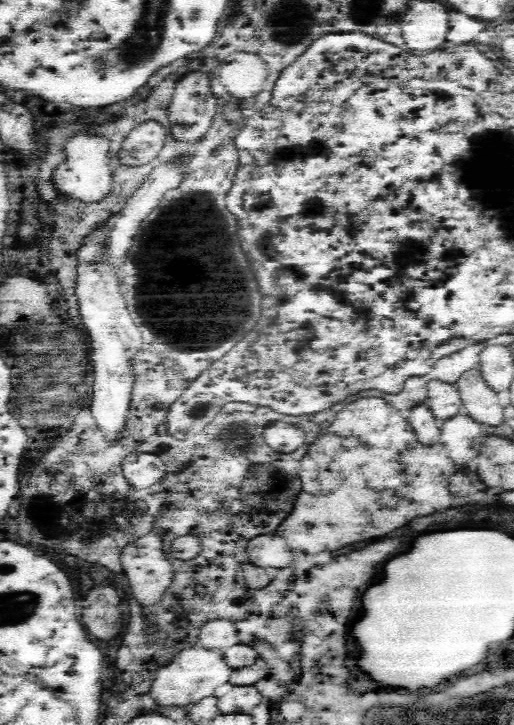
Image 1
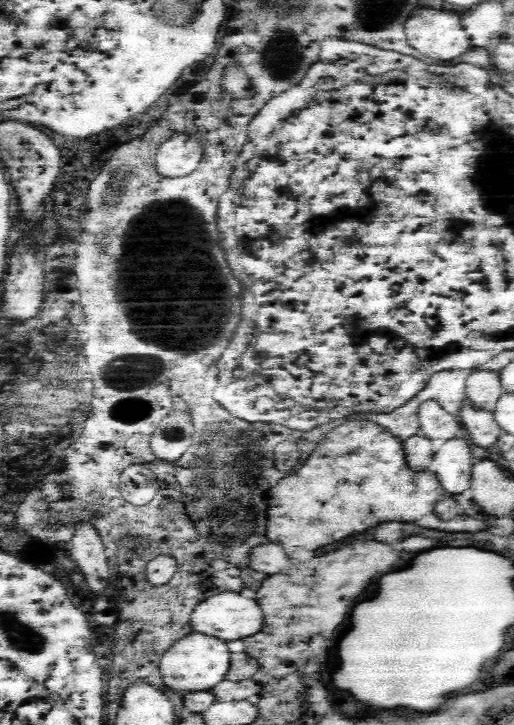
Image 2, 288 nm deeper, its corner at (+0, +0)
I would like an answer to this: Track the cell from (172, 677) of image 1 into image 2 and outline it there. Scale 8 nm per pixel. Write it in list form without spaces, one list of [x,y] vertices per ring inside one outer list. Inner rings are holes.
[[[190,634],[188,638],[182,638],[170,650],[166,650],[160,660],[160,676],[164,684],[174,692],[200,692],[200,690],[212,692],[212,688],[226,678],[226,672],[232,666],[230,664],[232,652],[228,650],[226,644],[228,642],[222,642],[206,634]]]

